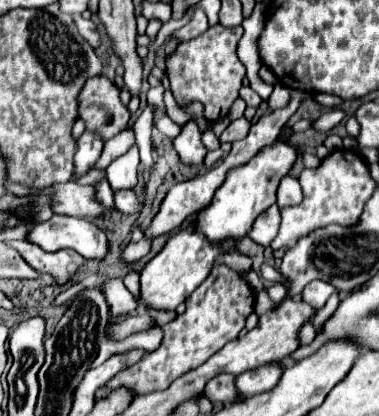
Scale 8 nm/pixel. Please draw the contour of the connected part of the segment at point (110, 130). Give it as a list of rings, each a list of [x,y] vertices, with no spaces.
[[[105,76],[89,78],[79,94],[79,116],[87,128],[109,140],[129,124],[129,110],[119,100],[119,88]]]

